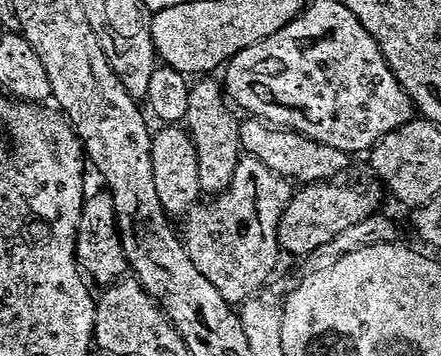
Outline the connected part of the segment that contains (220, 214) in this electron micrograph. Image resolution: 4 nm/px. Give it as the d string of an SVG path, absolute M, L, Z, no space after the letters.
M250 154L240 155L237 170L233 170L233 178L229 186L222 192L196 203L190 212L186 213L187 232L185 243L189 258L193 258L193 266L221 290L221 298L235 306L260 291L259 287L271 276L275 263L281 257L279 247L279 223L283 217L286 202L283 201L283 188L289 183L288 177L275 172Z

